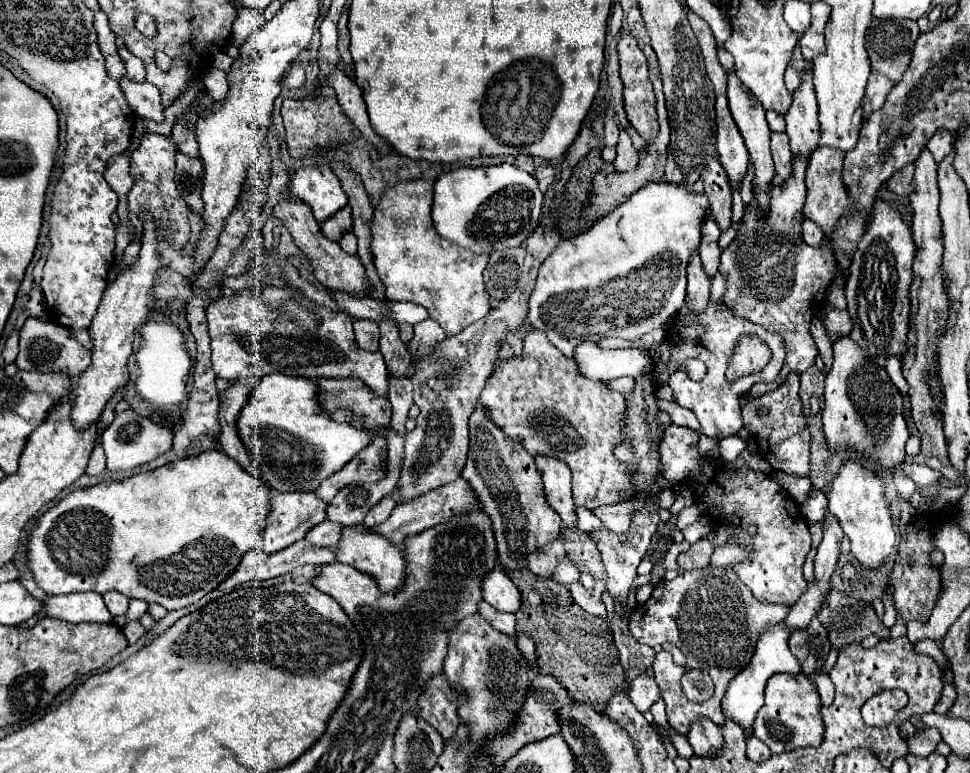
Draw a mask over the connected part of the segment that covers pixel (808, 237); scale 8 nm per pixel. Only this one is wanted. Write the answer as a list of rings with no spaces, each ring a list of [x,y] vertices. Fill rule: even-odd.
[[[812,221],[802,223],[802,239],[804,239],[804,243],[808,243],[810,247],[820,247],[822,241],[824,241],[822,237],[824,235],[822,235],[822,231],[820,231],[820,227],[816,223],[812,223]]]

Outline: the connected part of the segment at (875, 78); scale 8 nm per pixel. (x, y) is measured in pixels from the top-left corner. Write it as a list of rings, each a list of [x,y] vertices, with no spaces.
[[[872,71],[870,73],[870,81],[868,81],[868,89],[866,89],[866,95],[862,99],[862,111],[863,111],[863,120],[870,117],[870,113],[882,109],[882,105],[886,103],[886,97],[890,93],[890,89],[894,87],[896,83],[890,81],[888,77]]]

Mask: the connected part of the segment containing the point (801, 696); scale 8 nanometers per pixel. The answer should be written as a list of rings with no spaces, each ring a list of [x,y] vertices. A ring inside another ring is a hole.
[[[780,673],[768,679],[766,683],[766,701],[758,711],[754,721],[754,735],[764,741],[772,753],[792,751],[798,747],[818,747],[822,743],[822,705],[816,691],[816,685],[804,673]]]

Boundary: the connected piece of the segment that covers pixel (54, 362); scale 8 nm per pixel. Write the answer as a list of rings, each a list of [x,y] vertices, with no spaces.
[[[28,319],[20,331],[20,353],[14,363],[22,371],[66,371],[70,375],[80,375],[90,365],[90,351],[86,351],[78,341],[72,339],[70,329],[54,321]]]

